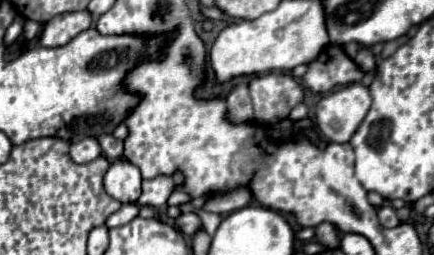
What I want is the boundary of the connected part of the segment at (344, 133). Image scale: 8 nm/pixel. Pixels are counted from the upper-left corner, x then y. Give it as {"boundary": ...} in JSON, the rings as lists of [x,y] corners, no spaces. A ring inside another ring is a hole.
{"boundary":[[[360,82],[348,84],[324,96],[318,102],[314,116],[318,134],[328,142],[348,142],[370,110],[370,104],[370,92]]]}

